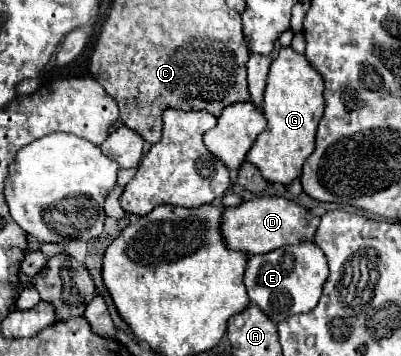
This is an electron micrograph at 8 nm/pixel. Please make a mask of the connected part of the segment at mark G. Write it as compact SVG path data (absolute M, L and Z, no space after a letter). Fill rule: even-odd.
M280 47L278 55L270 65L264 91L264 117L266 129L254 141L248 161L254 163L264 179L288 185L302 175L302 165L314 151L314 135L318 121L324 113L324 79L316 69L310 67L306 55L296 53L292 47Z

